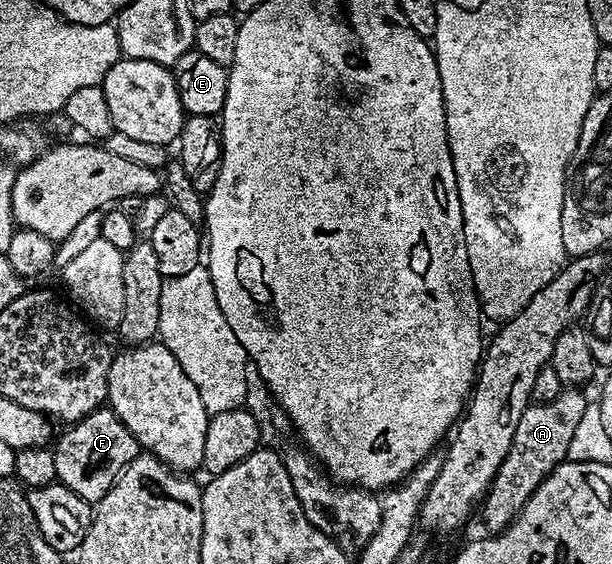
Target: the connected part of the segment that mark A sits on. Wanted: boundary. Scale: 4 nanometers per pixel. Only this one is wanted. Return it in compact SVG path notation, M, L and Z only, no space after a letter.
M565 387L564 391L558 394L558 398L550 402L529 403L522 418L518 418L518 430L514 430L510 454L502 458L502 466L498 466L498 474L494 474L492 484L482 501L484 524L489 533L503 532L522 510L522 506L526 506L540 483L568 459L574 430L578 427L582 414L586 414L590 403L589 397L584 397L580 392L583 391L579 387Z

